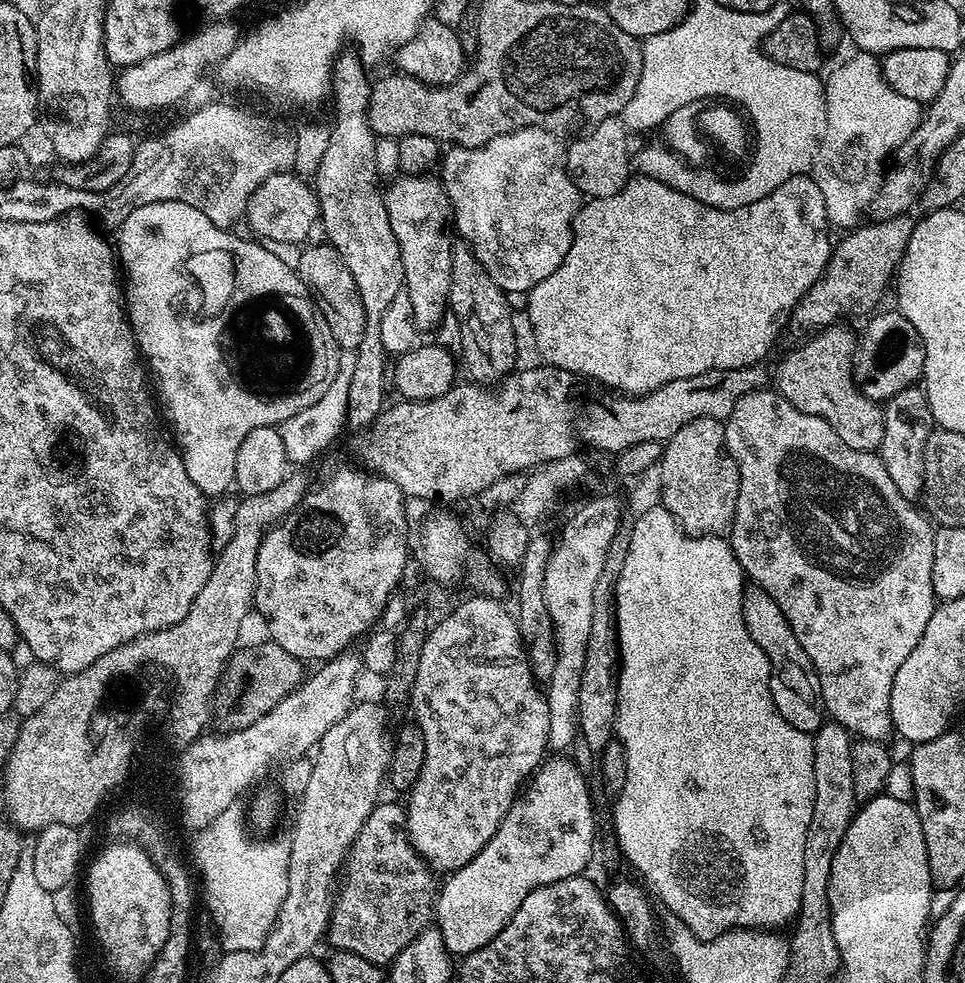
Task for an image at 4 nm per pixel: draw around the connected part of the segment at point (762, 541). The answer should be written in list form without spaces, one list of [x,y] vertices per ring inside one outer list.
[[[757,390],[746,394],[734,406],[724,424],[724,447],[729,456],[736,461],[740,485],[738,486],[738,502],[734,510],[730,543],[738,562],[744,568],[744,575],[757,588],[764,588],[778,602],[790,630],[794,630],[794,638],[806,650],[820,683],[820,699],[833,721],[842,725],[853,737],[862,740],[883,741],[887,732],[893,731],[892,714],[890,712],[890,690],[894,682],[894,674],[906,658],[910,658],[910,650],[918,646],[922,634],[926,630],[926,622],[934,614],[938,597],[934,590],[932,571],[934,570],[934,535],[933,525],[929,517],[913,501],[898,494],[898,486],[894,486],[890,474],[886,474],[886,466],[880,461],[876,452],[850,450],[842,438],[820,416],[806,414],[798,410],[781,396],[779,391],[764,392]]]

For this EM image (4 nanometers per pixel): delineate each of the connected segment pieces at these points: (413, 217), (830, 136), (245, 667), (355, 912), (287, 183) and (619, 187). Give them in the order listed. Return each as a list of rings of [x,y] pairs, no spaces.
[[[404,174],[383,193],[390,229],[401,251],[405,271],[403,291],[414,306],[417,329],[432,328],[448,308],[450,258],[453,241],[444,231],[450,228],[450,205],[443,183],[432,174]]]
[[[857,51],[856,56],[840,64],[824,84],[824,101],[826,102],[826,130],[820,140],[820,148],[810,169],[812,181],[822,190],[822,202],[826,202],[826,214],[829,225],[833,229],[851,230],[857,227],[860,215],[866,209],[876,193],[880,191],[881,180],[886,173],[886,165],[890,157],[914,134],[922,119],[922,106],[914,98],[906,98],[898,94],[884,80],[882,64],[873,53]]]
[[[271,640],[244,647],[236,649],[228,660],[213,697],[215,709],[223,711],[223,727],[229,731],[246,729],[264,717],[278,701],[300,686],[305,675],[303,661]]]
[[[383,801],[372,809],[362,830],[355,836],[344,860],[326,933],[327,943],[332,943],[335,951],[358,954],[371,964],[386,966],[429,927],[434,916],[438,880],[413,850],[403,828],[406,821],[407,811],[401,803]]]
[[[288,170],[275,172],[261,182],[248,199],[247,227],[252,228],[257,237],[265,241],[273,240],[268,241],[273,245],[303,245],[309,239],[307,236],[311,234],[312,227],[316,228],[320,219],[320,206],[313,185],[309,181],[307,184],[300,176],[291,176],[292,174]]]
[[[611,116],[598,122],[593,128],[577,135],[576,140],[566,148],[568,162],[568,176],[578,186],[578,190],[585,197],[597,200],[614,194],[623,193],[629,187],[630,175],[630,148],[628,152],[630,133],[620,116]]]

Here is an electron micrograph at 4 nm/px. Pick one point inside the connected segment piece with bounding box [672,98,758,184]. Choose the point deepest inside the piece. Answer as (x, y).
(728, 141)

